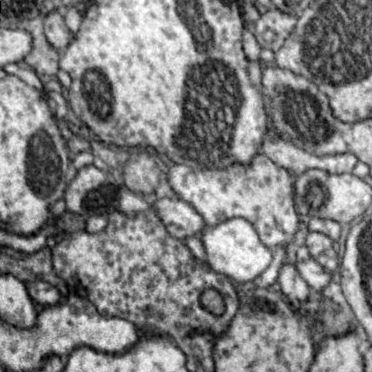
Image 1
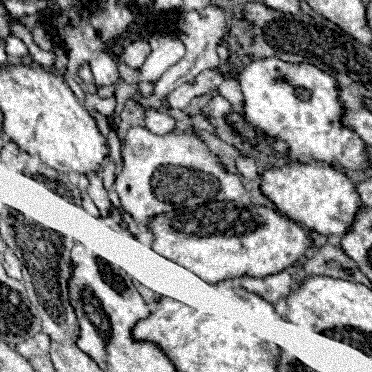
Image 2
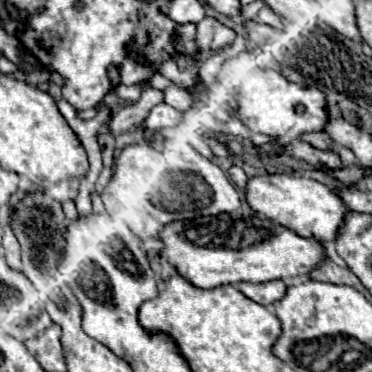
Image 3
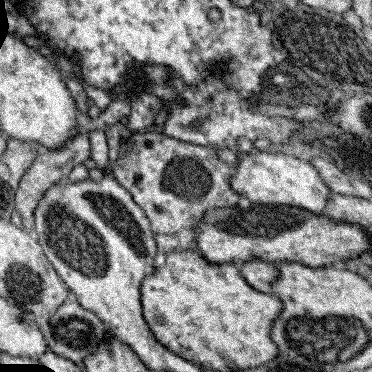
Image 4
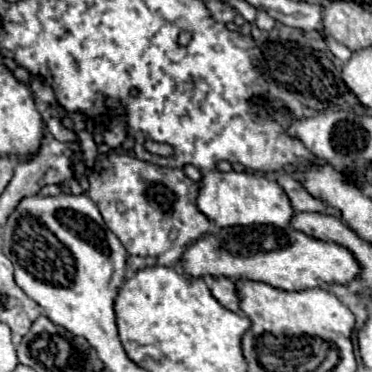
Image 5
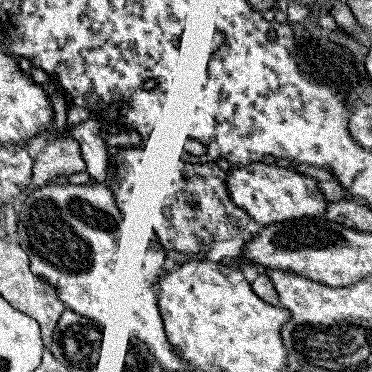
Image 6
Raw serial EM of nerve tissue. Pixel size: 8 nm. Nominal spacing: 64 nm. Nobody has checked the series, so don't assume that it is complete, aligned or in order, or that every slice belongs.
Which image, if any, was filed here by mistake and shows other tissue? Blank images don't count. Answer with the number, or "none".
1

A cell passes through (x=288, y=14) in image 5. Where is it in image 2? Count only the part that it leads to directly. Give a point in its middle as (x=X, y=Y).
(x=344, y=8)

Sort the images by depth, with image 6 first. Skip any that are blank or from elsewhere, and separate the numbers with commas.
6, 5, 4, 3, 2

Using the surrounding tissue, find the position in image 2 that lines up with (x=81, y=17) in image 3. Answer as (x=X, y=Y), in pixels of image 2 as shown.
(x=91, y=3)

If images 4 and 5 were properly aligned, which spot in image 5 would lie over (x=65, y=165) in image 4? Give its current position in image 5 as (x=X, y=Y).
(x=40, y=183)

